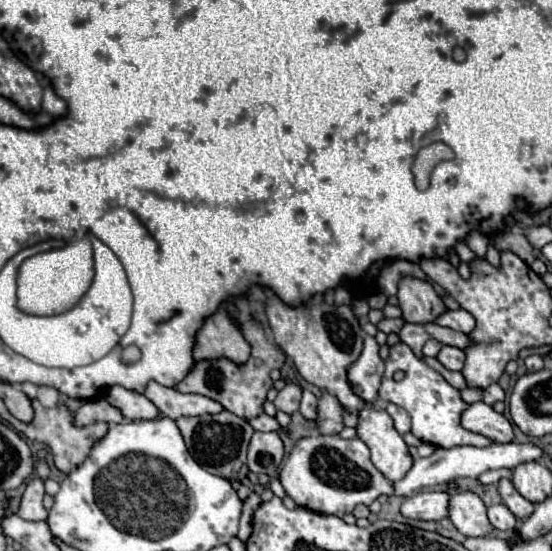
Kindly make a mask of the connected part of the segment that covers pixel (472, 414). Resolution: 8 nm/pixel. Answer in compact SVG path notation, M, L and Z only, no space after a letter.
M483 401L469 405L469 409L461 415L461 425L467 431L489 437L495 443L511 443L515 439L513 425L509 423L509 419Z

